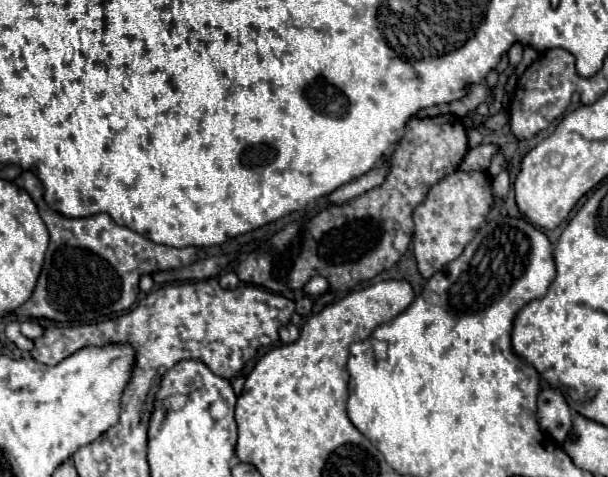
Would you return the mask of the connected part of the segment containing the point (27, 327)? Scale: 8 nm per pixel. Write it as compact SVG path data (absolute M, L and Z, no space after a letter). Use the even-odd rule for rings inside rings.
M23 321L21 323L21 333L27 337L27 339L37 339L43 335L43 327L37 323L37 321Z

